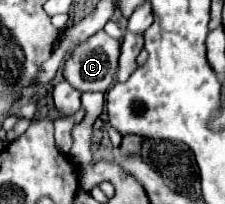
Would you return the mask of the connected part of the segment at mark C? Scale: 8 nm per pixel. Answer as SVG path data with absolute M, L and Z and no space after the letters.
M101 30L71 52L63 76L81 92L107 92L117 72L117 58L119 42Z

